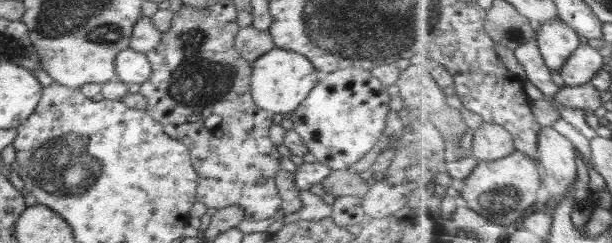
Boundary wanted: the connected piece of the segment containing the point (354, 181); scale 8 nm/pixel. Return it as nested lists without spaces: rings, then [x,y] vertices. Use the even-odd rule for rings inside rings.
[[[351,169],[333,170],[321,184],[325,192],[335,198],[341,196],[362,198],[370,188],[370,184]]]

